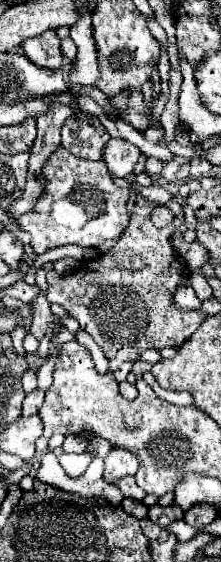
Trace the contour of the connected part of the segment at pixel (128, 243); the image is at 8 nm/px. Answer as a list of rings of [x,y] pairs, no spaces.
[[[144,197],[136,199],[130,213],[130,225],[110,249],[94,261],[84,261],[70,275],[58,275],[54,269],[48,271],[46,299],[62,305],[70,317],[80,323],[104,351],[110,371],[116,371],[124,361],[136,361],[146,349],[180,347],[200,327],[204,313],[180,311],[172,303],[172,293],[178,285],[186,283],[186,267],[182,257],[172,249],[170,235],[182,225],[184,213],[178,205],[176,219],[168,227],[154,227],[150,213],[156,203]]]

